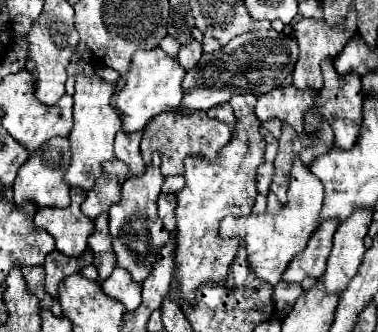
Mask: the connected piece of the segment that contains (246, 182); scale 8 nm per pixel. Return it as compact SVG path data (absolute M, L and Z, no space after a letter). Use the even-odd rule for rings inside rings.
M235 95L231 101L235 109L237 125L235 137L231 143L221 149L217 161L207 161L203 157L187 157L185 159L185 187L177 191L177 229L173 231L175 237L175 271L169 289L169 297L179 305L195 303L195 291L205 283L223 285L229 267L237 255L237 241L221 241L217 237L219 223L227 215L249 215L251 207L255 205L257 197L257 167L263 163L265 141L259 133L259 119L255 117L253 109L257 97Z

